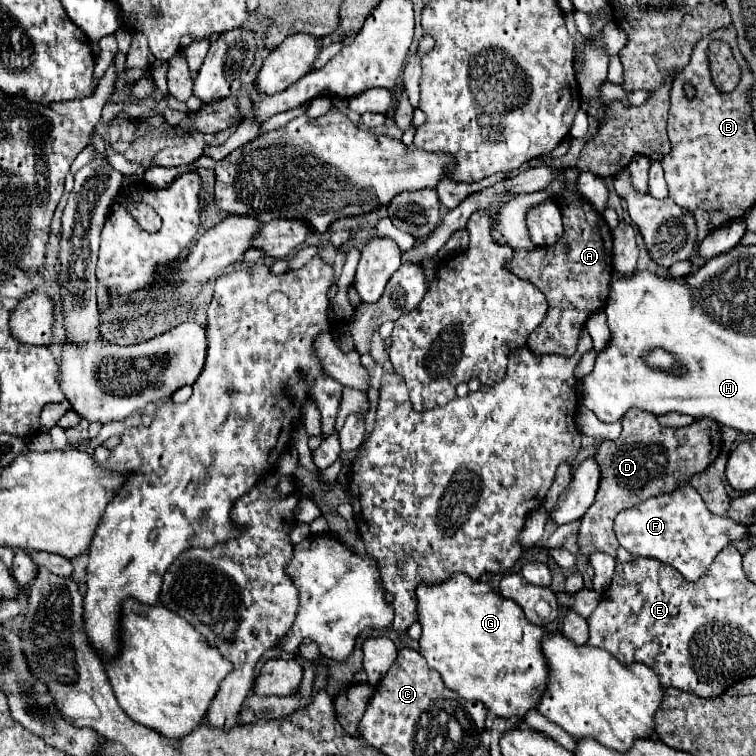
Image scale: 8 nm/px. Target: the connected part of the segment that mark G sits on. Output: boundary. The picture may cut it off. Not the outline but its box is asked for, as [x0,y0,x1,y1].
[418,574,550,722]

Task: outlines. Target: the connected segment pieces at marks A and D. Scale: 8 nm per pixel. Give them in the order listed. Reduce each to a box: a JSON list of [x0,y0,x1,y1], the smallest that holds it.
[[506,174,612,356],[578,408,722,558]]

